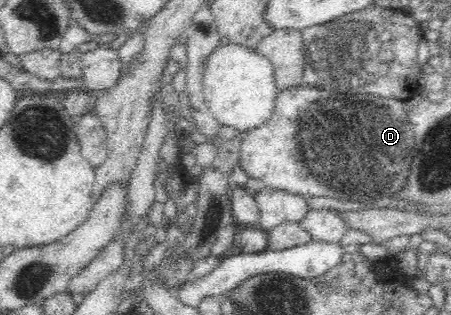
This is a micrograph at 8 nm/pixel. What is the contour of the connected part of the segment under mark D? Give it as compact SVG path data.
M300 85L294 88L287 88L278 94L276 98L276 106L274 106L274 114L270 120L266 120L266 124L260 124L252 130L244 133L241 142L241 153L239 165L244 169L246 175L259 181L264 187L282 190L294 195L302 195L304 197L324 196L324 198L333 198L345 204L345 206L372 206L377 200L400 193L406 185L409 176L410 164L413 159L413 150L415 147L415 132L409 121L409 117L404 111L404 103L393 97L372 96L372 94L354 94L354 96L346 96L346 94L336 94L336 92L326 92L310 85Z

